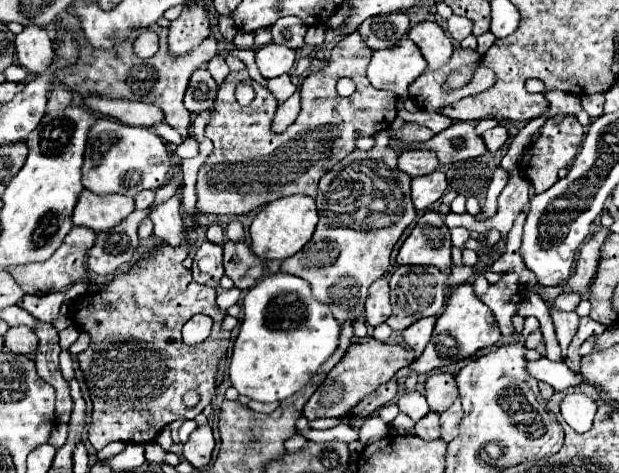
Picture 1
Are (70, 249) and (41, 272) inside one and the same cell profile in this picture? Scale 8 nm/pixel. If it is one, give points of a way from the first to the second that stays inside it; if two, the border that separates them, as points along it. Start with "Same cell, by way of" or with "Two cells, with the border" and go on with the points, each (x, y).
Same cell, by way of (51, 262)

